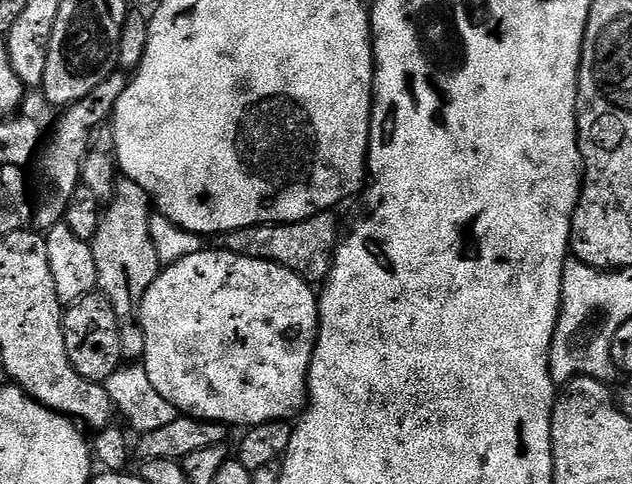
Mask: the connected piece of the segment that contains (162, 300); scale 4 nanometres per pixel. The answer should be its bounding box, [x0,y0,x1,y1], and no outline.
[140,249,318,429]

